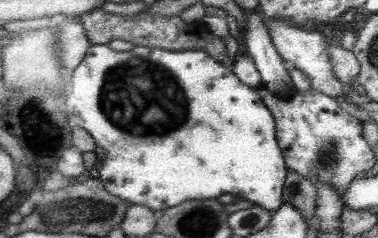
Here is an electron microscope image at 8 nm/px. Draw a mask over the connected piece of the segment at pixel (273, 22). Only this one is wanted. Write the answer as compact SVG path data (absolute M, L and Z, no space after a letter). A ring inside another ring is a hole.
M283 18L268 19L267 27L269 27L269 35L271 35L277 53L309 77L312 89L325 93L329 97L343 95L343 85L341 81L337 81L337 77L331 69L331 61L329 61L329 53L327 53L327 39L323 34L298 28Z

